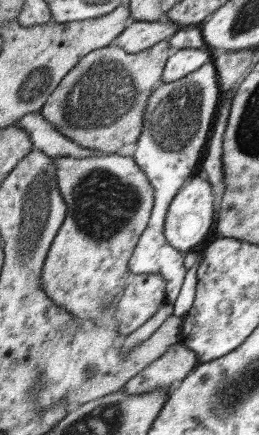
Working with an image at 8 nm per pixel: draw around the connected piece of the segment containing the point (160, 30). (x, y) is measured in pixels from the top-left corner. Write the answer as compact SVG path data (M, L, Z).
M133 21L114 39L111 45L135 54L157 45L160 41L169 40L179 29L183 27L173 21L167 21L167 23Z

